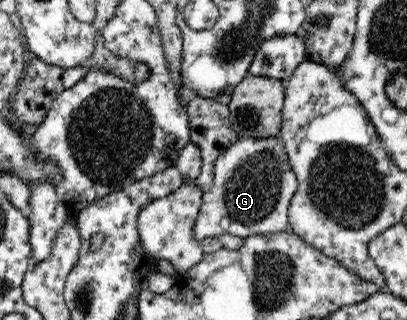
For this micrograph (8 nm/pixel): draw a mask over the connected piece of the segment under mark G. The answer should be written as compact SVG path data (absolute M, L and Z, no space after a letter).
M280 137L238 138L214 163L214 179L210 193L202 197L202 204L194 225L194 236L200 241L208 237L222 237L225 234L236 235L240 239L257 234L289 231L289 209L298 185Z

